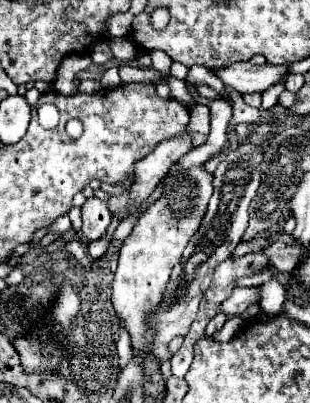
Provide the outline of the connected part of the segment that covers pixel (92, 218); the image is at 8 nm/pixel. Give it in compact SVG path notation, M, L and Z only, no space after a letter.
M96 196L88 198L82 204L82 238L84 242L100 238L104 234L104 230L108 228L112 216L108 212L108 206L104 200L98 200Z

